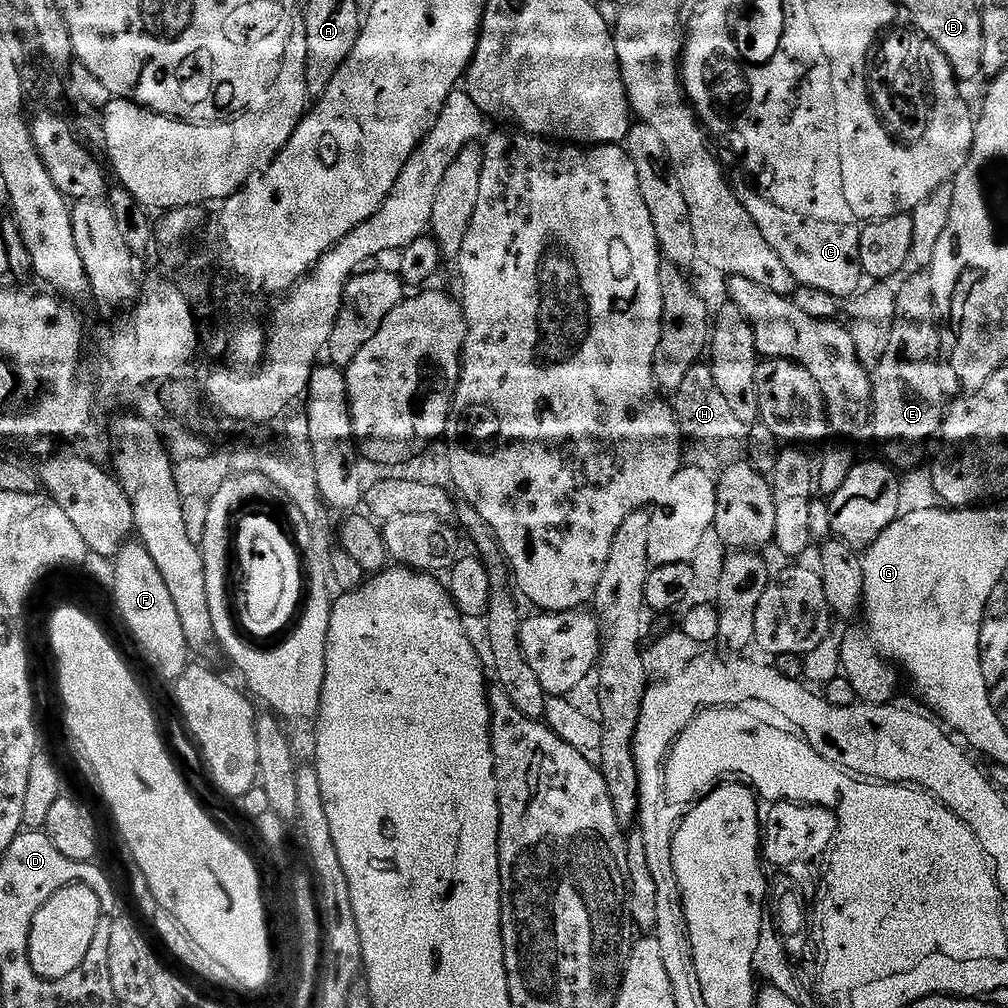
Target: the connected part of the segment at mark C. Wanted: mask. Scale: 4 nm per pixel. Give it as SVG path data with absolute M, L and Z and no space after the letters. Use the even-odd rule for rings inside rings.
M737 183L734 191L746 214L750 214L754 226L758 226L758 234L762 234L762 238L766 238L766 243L770 245L770 250L782 258L782 266L790 270L797 285L826 290L826 294L837 298L855 297L861 291L860 280L862 281L860 228L850 224L805 220L798 214L782 210L755 187L752 188Z

